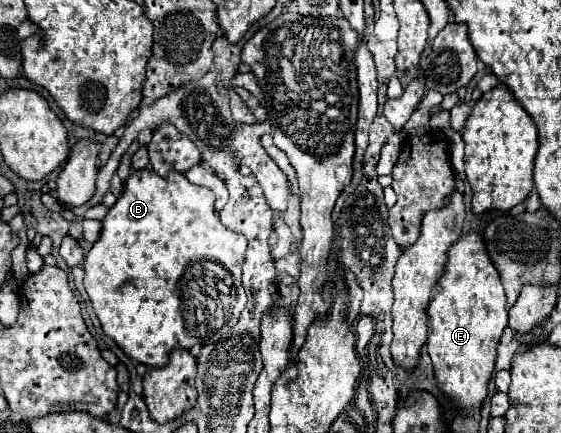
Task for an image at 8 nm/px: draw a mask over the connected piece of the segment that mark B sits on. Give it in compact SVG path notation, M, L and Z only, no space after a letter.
M141 169L141 171L133 171L129 175L129 179L123 183L123 191L121 197L117 199L117 203L107 211L107 215L101 221L101 233L99 239L93 243L93 247L85 253L85 261L83 261L83 271L85 271L85 291L93 303L95 315L101 321L103 331L125 351L125 355L137 359L139 363L151 365L151 367L163 367L169 361L169 351L173 347L181 347L181 349L191 349L193 345L205 345L209 341L215 341L221 337L221 333L229 327L233 327L245 307L245 291L241 285L241 263L243 263L243 255L245 255L245 247L247 247L247 239L243 235L237 235L229 229L225 229L219 221L219 217L215 215L213 209L215 203L215 195L199 185L193 185L185 179L183 173L173 171L167 179L161 179L155 171L151 169Z

